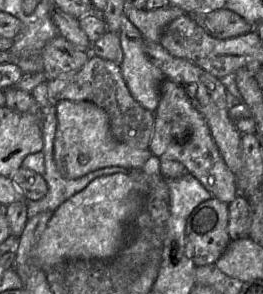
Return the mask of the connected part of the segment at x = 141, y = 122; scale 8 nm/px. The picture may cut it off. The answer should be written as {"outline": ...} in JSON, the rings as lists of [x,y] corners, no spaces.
{"outline":[[[90,54],[80,69],[44,83],[51,104],[61,100],[91,102],[108,115],[110,131],[117,142],[140,149],[149,147],[153,132],[153,113],[132,97],[117,63]]]}

